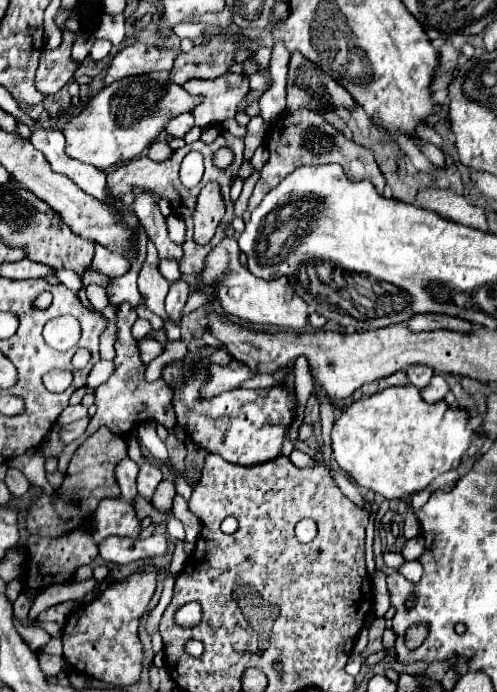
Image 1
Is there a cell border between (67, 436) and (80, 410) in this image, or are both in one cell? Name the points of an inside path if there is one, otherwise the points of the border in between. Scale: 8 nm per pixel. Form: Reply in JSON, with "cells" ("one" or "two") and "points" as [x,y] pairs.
{"cells":"two","points":[[60,426],[69,425],[69,423],[74,423],[75,421],[79,421],[79,419],[83,419],[83,417],[88,416]]}

